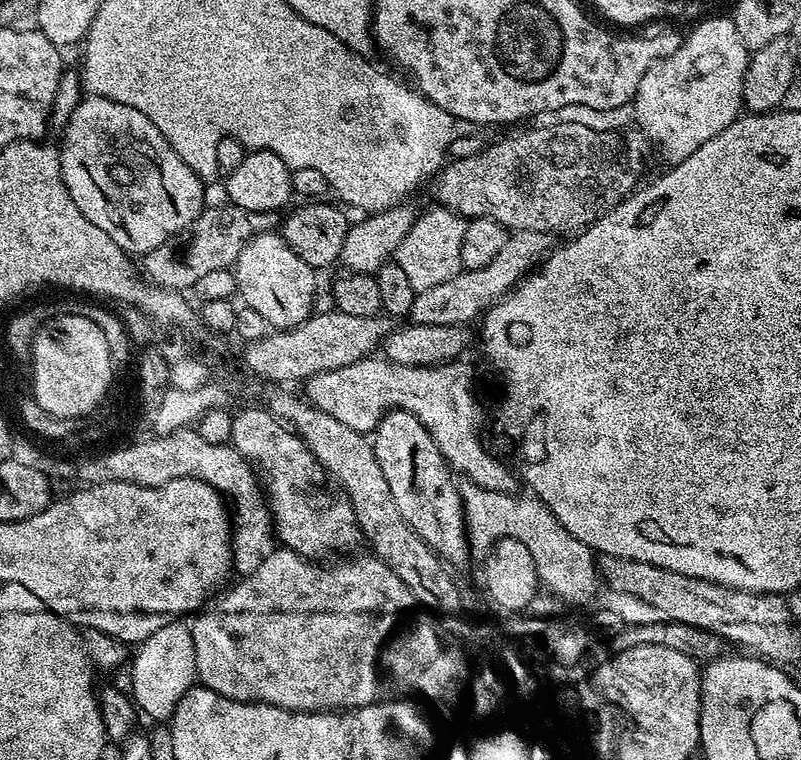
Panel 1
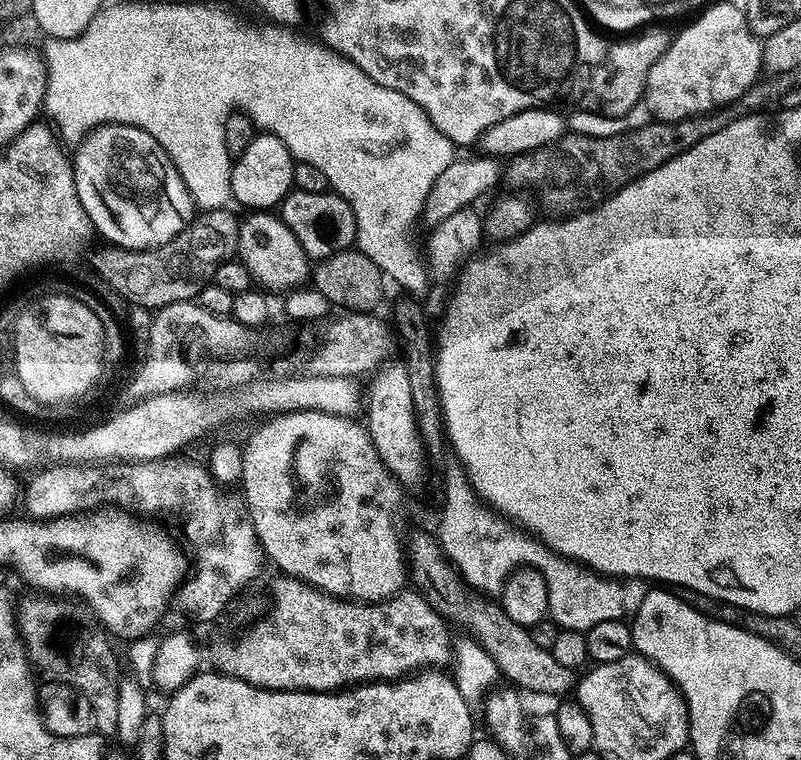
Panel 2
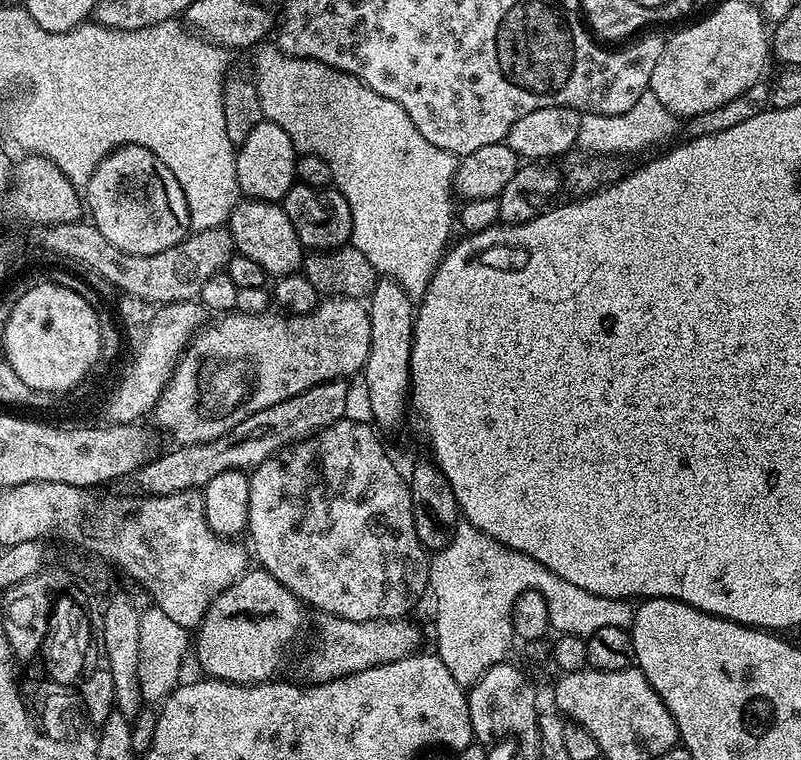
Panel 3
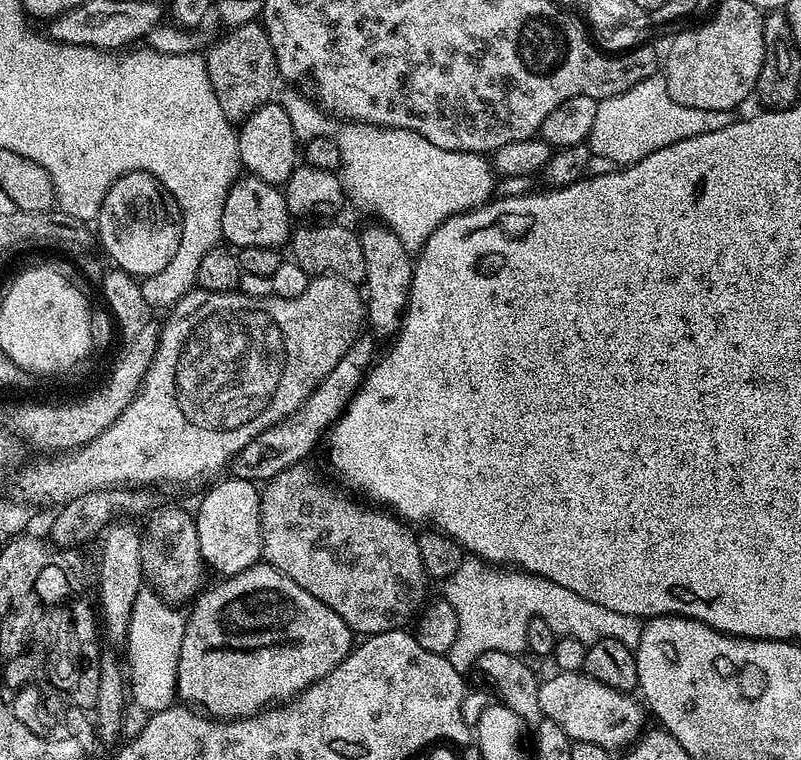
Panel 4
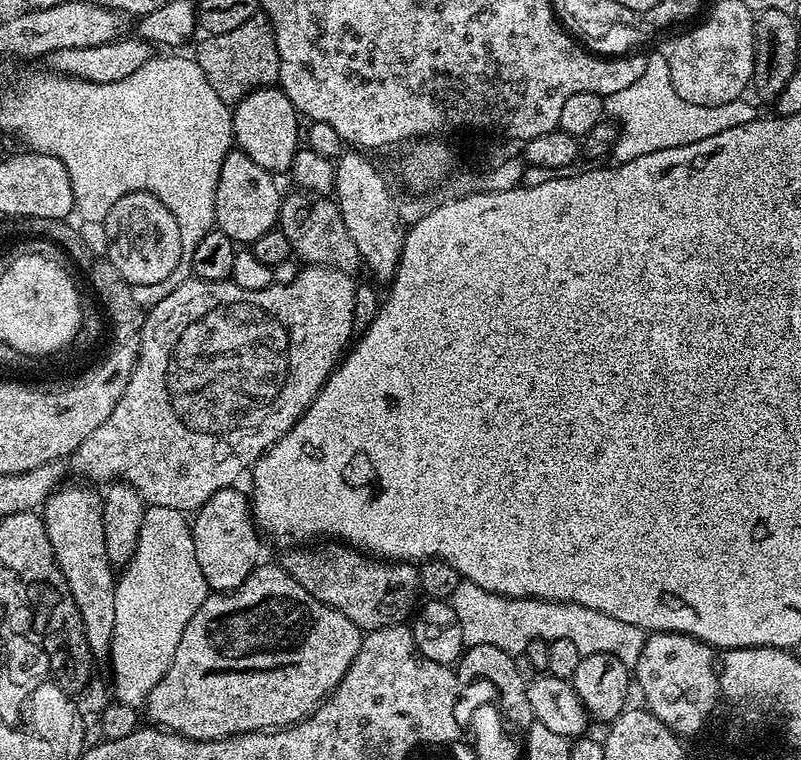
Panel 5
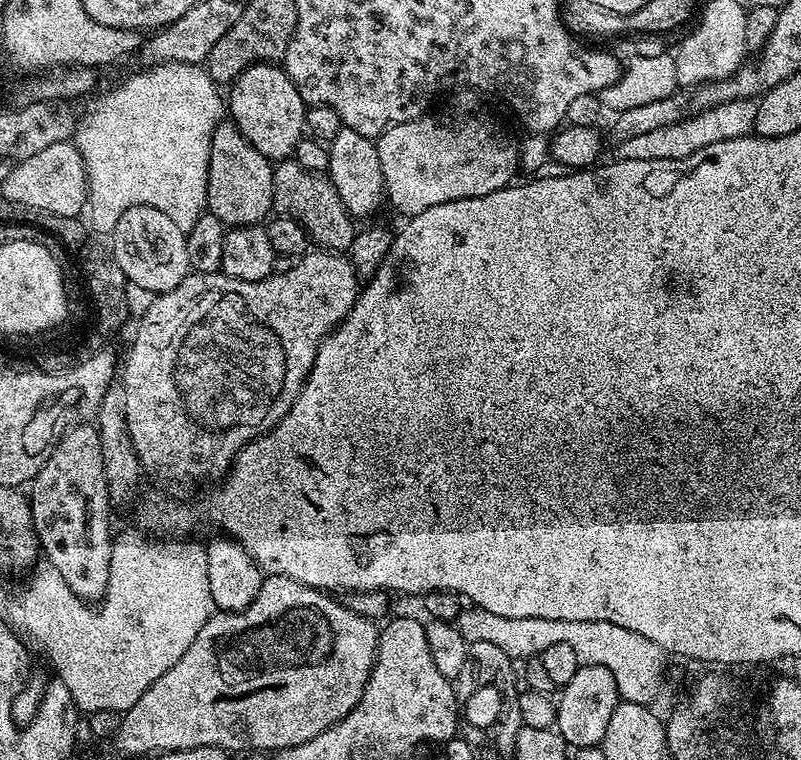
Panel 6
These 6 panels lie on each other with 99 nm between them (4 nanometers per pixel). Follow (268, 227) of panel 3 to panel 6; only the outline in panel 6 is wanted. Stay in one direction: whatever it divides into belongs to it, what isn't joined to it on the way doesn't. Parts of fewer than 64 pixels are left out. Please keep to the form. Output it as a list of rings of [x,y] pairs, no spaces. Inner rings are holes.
[[[217,124],[216,132],[212,136],[212,157],[208,159],[207,211],[214,213],[225,226],[259,225],[273,211],[273,171],[268,157],[248,143],[235,124]]]

